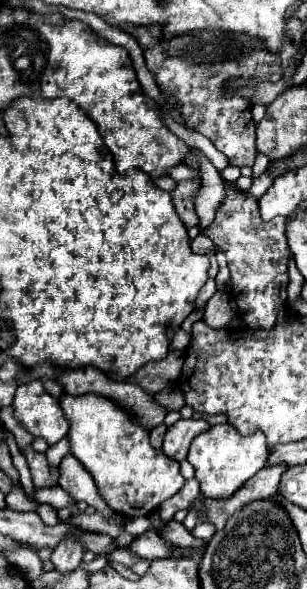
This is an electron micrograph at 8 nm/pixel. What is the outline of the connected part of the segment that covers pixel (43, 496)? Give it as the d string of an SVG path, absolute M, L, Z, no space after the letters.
M60 486L54 488L35 488L34 500L39 504L50 504L56 510L69 507L72 515L80 513L77 502L71 498Z

